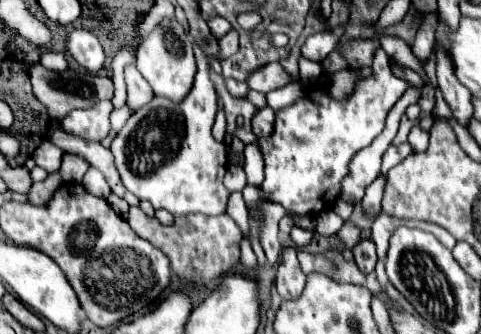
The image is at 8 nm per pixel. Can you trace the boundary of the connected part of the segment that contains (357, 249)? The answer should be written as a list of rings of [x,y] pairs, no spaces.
[[[362,238],[358,244],[354,244],[352,248],[354,252],[354,260],[356,260],[356,266],[362,270],[362,272],[374,272],[374,266],[376,266],[376,246],[370,238]]]

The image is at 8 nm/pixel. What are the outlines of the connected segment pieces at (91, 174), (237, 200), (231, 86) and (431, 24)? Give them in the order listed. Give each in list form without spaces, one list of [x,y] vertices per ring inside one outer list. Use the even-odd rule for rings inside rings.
[[[90,168],[90,170],[84,174],[82,186],[84,186],[88,192],[100,196],[100,198],[108,198],[108,196],[110,196],[110,186],[108,186],[108,182],[104,180],[104,176],[102,176],[96,168]]]
[[[232,192],[230,198],[228,198],[228,214],[240,224],[242,228],[242,234],[248,236],[248,208],[246,208],[246,202],[242,198],[242,192]]]
[[[224,78],[224,84],[228,88],[228,92],[234,96],[234,98],[246,98],[250,88],[248,88],[248,82],[244,80],[234,80],[234,78]]]
[[[428,12],[424,16],[424,22],[422,22],[422,28],[418,30],[416,34],[416,40],[414,40],[414,46],[412,46],[412,52],[424,62],[430,52],[434,50],[434,44],[436,44],[436,38],[434,38],[434,28],[436,28],[436,12]]]

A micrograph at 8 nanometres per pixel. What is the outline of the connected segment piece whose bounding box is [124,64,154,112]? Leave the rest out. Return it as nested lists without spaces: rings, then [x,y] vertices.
[[[128,64],[124,68],[124,76],[126,76],[126,86],[128,86],[128,106],[136,112],[140,106],[148,104],[154,98],[154,94],[148,82],[142,78],[142,74],[134,68],[134,64]]]

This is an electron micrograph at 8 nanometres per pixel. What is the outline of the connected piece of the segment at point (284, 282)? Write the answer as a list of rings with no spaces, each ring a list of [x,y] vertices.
[[[288,246],[282,252],[282,262],[278,266],[278,274],[276,274],[276,286],[278,286],[278,294],[282,300],[296,300],[306,284],[306,276],[298,264],[296,258],[296,248]]]

